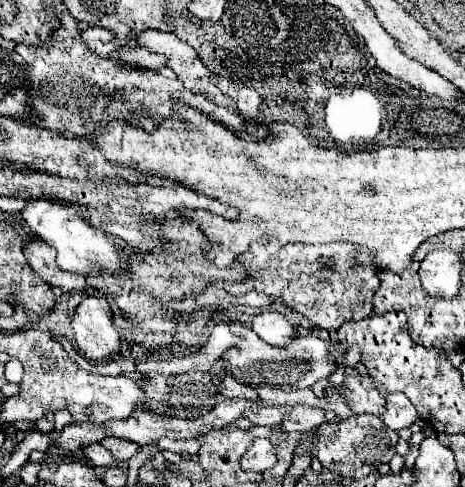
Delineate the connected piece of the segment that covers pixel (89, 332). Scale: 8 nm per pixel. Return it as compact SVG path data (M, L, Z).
M98 298L98 308L88 300L78 304L72 316L72 328L76 346L88 360L106 360L120 348L118 332L112 324L112 310L106 298Z

